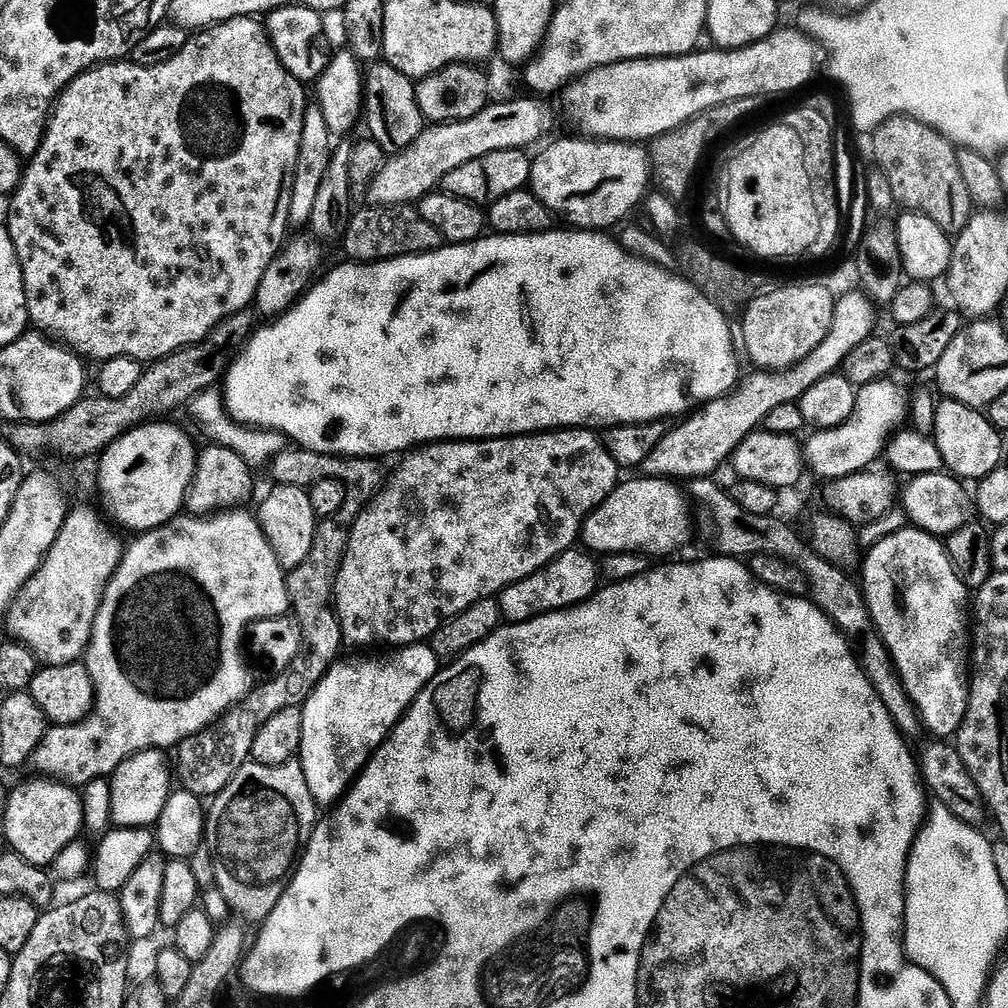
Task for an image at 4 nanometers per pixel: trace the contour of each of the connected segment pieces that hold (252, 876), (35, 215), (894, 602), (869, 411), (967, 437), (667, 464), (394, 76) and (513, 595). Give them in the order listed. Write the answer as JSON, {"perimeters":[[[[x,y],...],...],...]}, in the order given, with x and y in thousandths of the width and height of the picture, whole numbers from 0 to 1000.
{"perimeters":[[[[297,753],[272,760],[242,757],[235,761],[224,781],[209,791],[201,832],[204,844],[210,848],[211,870],[222,861],[242,885],[258,885],[269,882],[270,877],[277,878],[291,864],[300,841],[298,817],[309,818],[314,813],[315,796],[310,791]]],[[[244,16],[220,20],[209,28],[188,35],[187,41],[174,54],[157,63],[96,63],[66,80],[55,96],[56,108],[48,119],[48,128],[28,168],[22,171],[15,189],[11,191],[11,206],[6,219],[14,248],[24,263],[28,316],[41,330],[53,331],[72,349],[83,355],[92,353],[95,359],[118,353],[154,359],[201,337],[219,317],[253,299],[256,280],[272,253],[270,225],[274,222],[278,193],[284,190],[282,174],[285,171],[287,174],[288,164],[296,155],[299,132],[299,128],[294,127],[287,73],[271,51],[263,29],[254,23],[253,19]]],[[[900,522],[894,528],[889,528],[886,532],[877,532],[861,549],[857,552],[857,579],[855,578],[856,596],[859,600],[860,610],[865,610],[865,615],[869,618],[869,623],[872,634],[876,636],[880,643],[881,649],[884,652],[884,657],[887,660],[888,668],[892,672],[896,680],[897,687],[904,694],[908,709],[917,717],[917,722],[921,726],[926,726],[926,731],[929,732],[944,732],[952,724],[952,718],[956,715],[956,705],[960,699],[960,685],[958,675],[952,672],[952,663],[948,660],[948,634],[955,627],[958,627],[958,619],[956,623],[956,611],[958,615],[958,599],[956,603],[956,579],[954,571],[948,566],[947,562],[940,555],[940,550],[936,539],[929,537],[928,531],[922,530],[908,522]]],[[[876,375],[850,386],[848,407],[843,415],[831,424],[811,426],[798,438],[799,465],[813,474],[826,476],[845,469],[856,468],[878,445],[885,427],[883,421],[888,414],[898,412],[899,403],[893,400],[893,387],[884,376]]],[[[934,396],[929,402],[929,414],[925,417],[924,432],[930,442],[931,450],[934,451],[936,463],[939,465],[945,473],[953,477],[971,478],[976,472],[981,471],[993,463],[992,455],[996,452],[996,437],[993,426],[982,420],[979,412],[973,406],[963,405],[949,397]]],[[[825,317],[825,326],[819,331],[817,338],[803,353],[796,355],[796,359],[792,359],[786,365],[779,367],[779,369],[750,367],[747,368],[747,373],[739,372],[736,380],[725,392],[715,393],[712,397],[701,398],[695,404],[698,405],[695,409],[688,410],[684,417],[679,417],[672,425],[665,426],[656,437],[654,434],[648,439],[647,447],[639,455],[638,467],[643,467],[640,469],[649,474],[671,474],[669,472],[681,472],[680,474],[705,473],[707,471],[706,467],[714,459],[719,459],[720,453],[726,448],[727,444],[759,420],[761,413],[770,403],[775,403],[777,400],[789,401],[793,399],[796,391],[800,389],[809,377],[832,370],[840,352],[851,342],[849,339],[849,317]]],[[[369,62],[360,72],[359,82],[359,119],[361,123],[365,122],[364,134],[371,141],[375,141],[375,145],[379,145],[382,153],[403,149],[423,126],[421,114],[415,105],[410,76],[399,73],[399,69],[387,63]]],[[[574,543],[566,544],[557,548],[552,555],[545,556],[530,569],[502,581],[499,587],[495,588],[496,610],[501,616],[529,615],[531,611],[540,611],[543,607],[557,607],[560,603],[568,603],[591,590],[597,575],[592,557],[590,560],[587,557],[590,555],[582,547]]]]}

